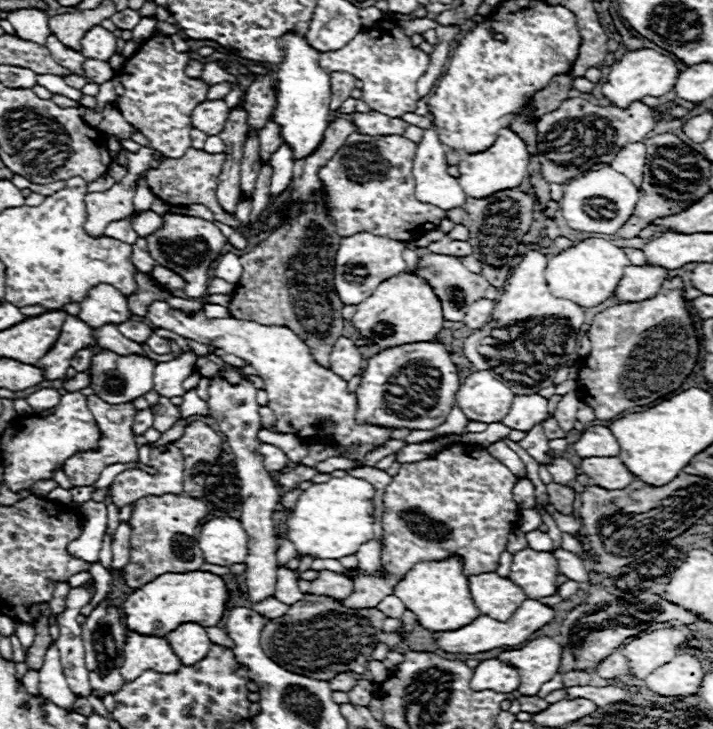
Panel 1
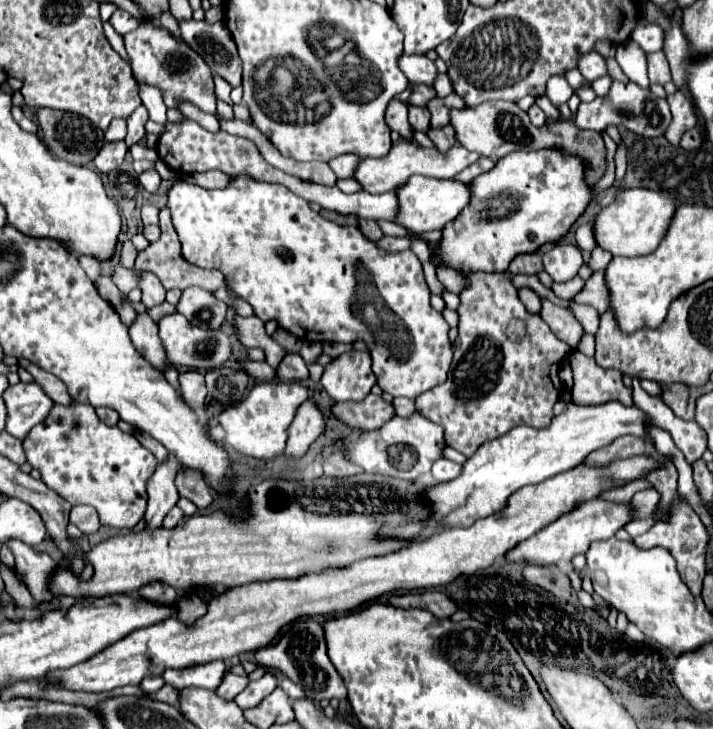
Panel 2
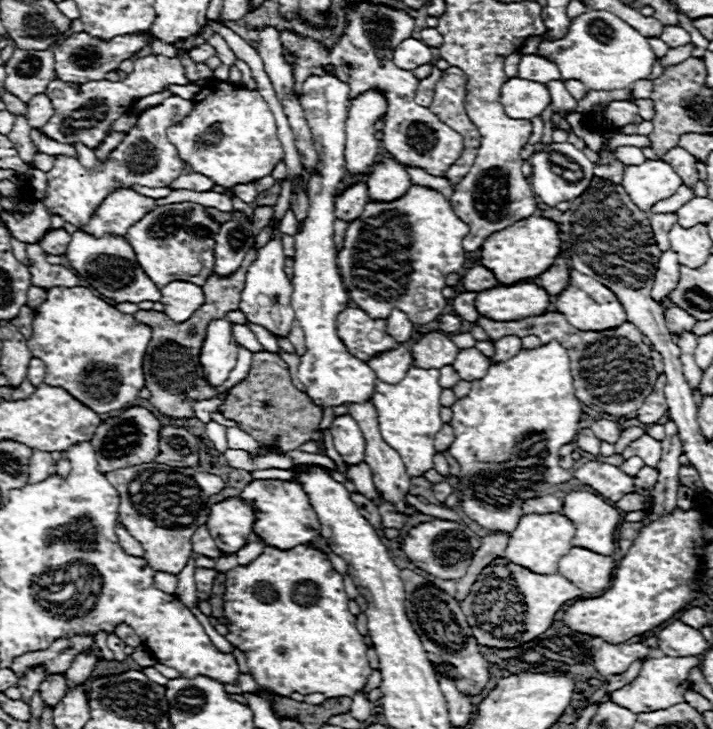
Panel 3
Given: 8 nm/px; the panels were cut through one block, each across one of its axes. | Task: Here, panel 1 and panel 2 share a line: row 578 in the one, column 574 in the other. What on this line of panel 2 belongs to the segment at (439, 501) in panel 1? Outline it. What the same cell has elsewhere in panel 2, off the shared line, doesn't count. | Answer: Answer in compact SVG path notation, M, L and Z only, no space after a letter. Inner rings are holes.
M574 352L570 356L570 366L574 374L572 400L578 404L606 404L618 400L632 406L632 390L622 384L622 374L618 370L606 370L596 364L594 358Z

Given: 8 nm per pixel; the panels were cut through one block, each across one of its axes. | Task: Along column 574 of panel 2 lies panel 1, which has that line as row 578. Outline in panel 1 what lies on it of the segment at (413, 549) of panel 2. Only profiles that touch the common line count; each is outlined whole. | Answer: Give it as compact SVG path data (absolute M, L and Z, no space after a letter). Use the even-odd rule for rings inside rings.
M496 572L468 576L468 586L474 606L478 606L480 614L490 614L490 618L510 618L518 608L518 602L526 598L516 584Z

